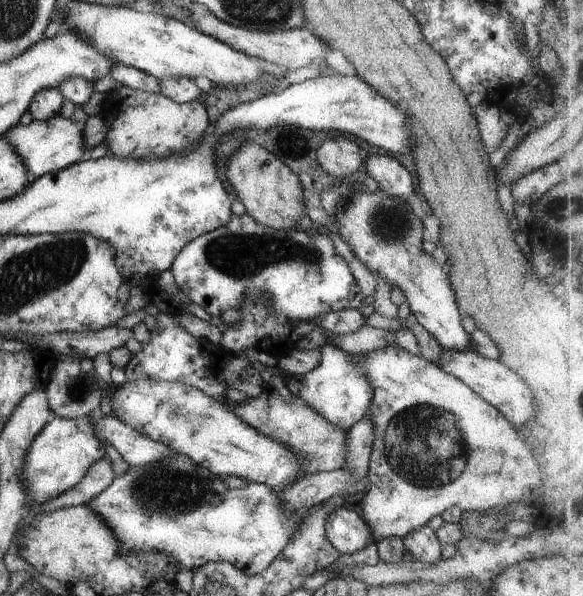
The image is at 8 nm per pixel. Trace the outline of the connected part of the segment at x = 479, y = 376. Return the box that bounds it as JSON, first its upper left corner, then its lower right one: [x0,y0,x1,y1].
[436,348,538,423]

